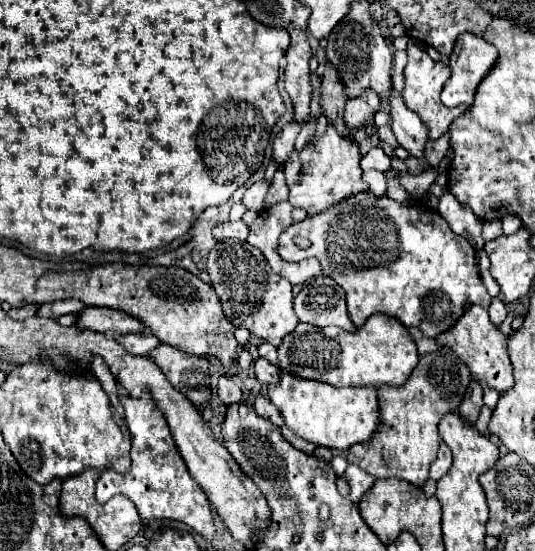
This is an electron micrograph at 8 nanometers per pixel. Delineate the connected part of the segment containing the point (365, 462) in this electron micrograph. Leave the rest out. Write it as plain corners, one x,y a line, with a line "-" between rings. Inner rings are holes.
450,348
420,356
420,362
412,370
406,384
398,388
378,388
382,424
370,442
354,444
354,448
348,450
348,462
360,466
374,478
398,478
422,490
440,444
438,422
444,414
458,410
468,384
470,372

